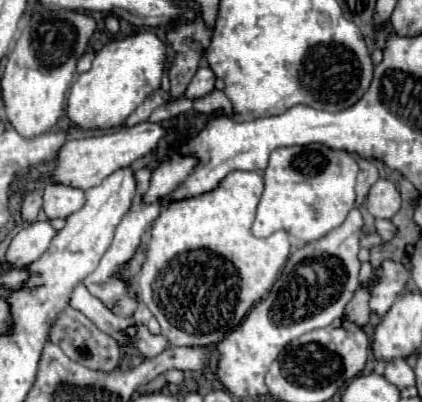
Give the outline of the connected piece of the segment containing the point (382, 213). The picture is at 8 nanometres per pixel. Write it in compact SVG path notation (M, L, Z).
M378 179L370 187L366 207L376 219L392 219L394 213L400 209L400 205L402 205L402 199L392 181Z

